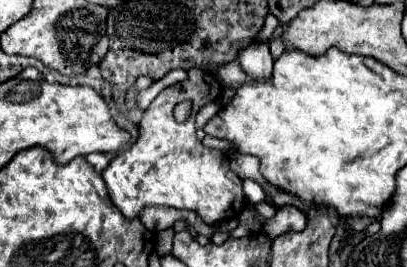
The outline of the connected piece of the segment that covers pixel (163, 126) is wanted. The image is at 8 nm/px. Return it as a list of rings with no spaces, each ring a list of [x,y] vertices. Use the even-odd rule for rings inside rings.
[[[191,68],[185,82],[165,88],[151,102],[139,122],[137,142],[129,150],[115,156],[101,172],[105,184],[109,186],[113,204],[127,220],[139,218],[141,210],[147,206],[193,210],[205,224],[211,226],[241,214],[247,202],[241,188],[241,178],[229,168],[229,158],[221,150],[205,148],[203,142],[197,140],[197,130],[193,126],[195,114],[201,110],[201,106],[213,102],[219,90],[221,84],[215,76],[199,68]],[[181,100],[189,100],[193,104],[193,112],[185,122],[177,122],[173,116],[173,110]]]

